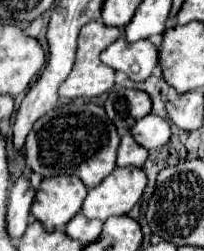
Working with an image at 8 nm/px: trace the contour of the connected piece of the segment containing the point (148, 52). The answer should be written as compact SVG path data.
M121 35L101 53L101 61L113 67L115 71L127 73L131 81L139 83L145 81L157 65L157 47L149 39L129 43Z

